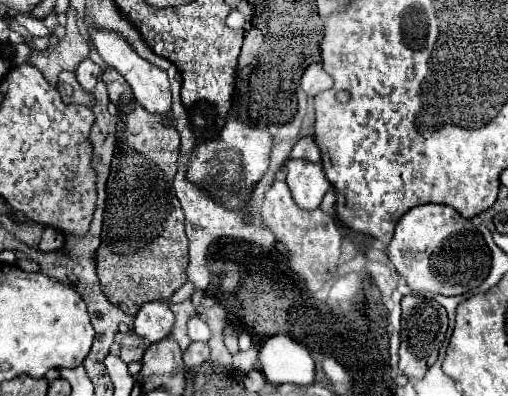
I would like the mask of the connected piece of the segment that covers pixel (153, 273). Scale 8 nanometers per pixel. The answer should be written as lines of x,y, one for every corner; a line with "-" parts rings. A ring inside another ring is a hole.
108,68
102,74
110,102
118,108
116,148
106,182
106,212
102,224
102,244
96,252
98,278
110,304
120,306
128,316
150,300
168,300
184,282
188,268
188,238
184,234
184,214
174,194
174,174
168,170
172,150
180,146
174,126
162,126
158,114
148,114
138,106
124,78

